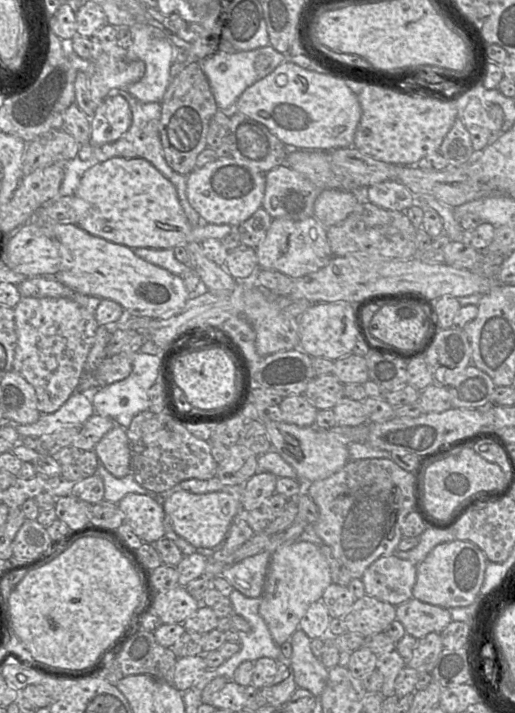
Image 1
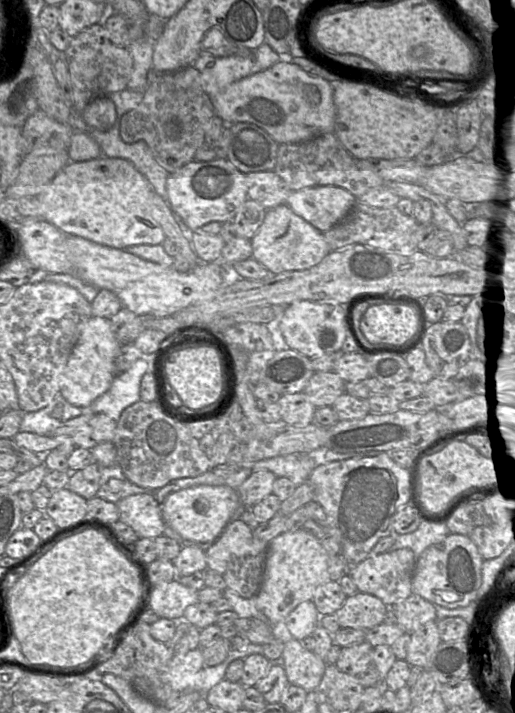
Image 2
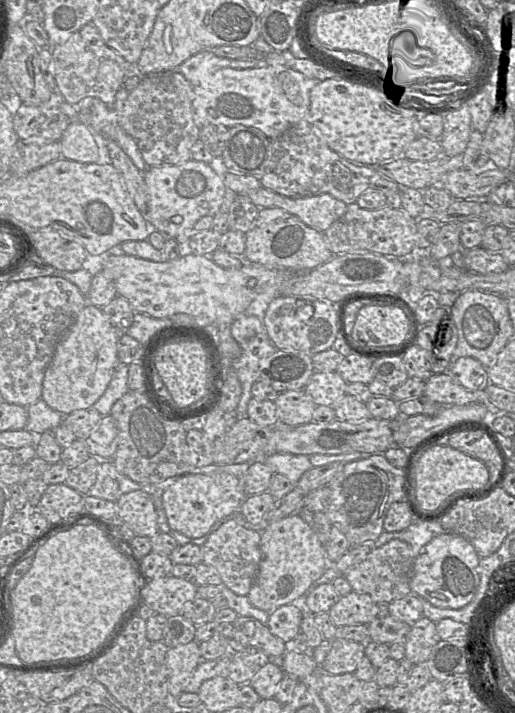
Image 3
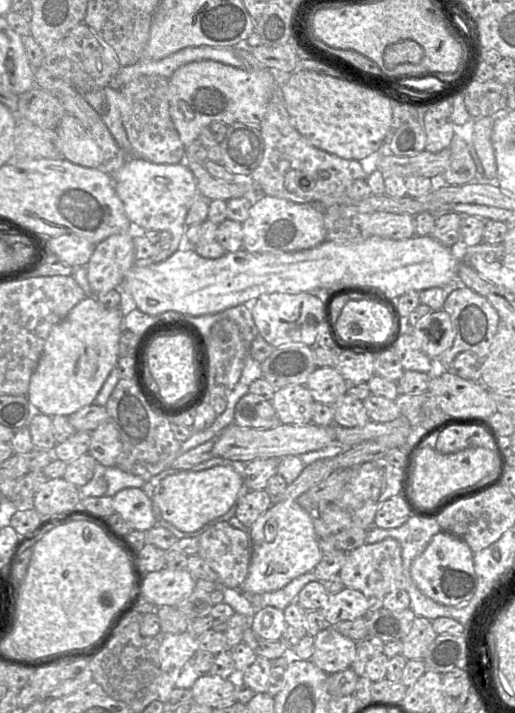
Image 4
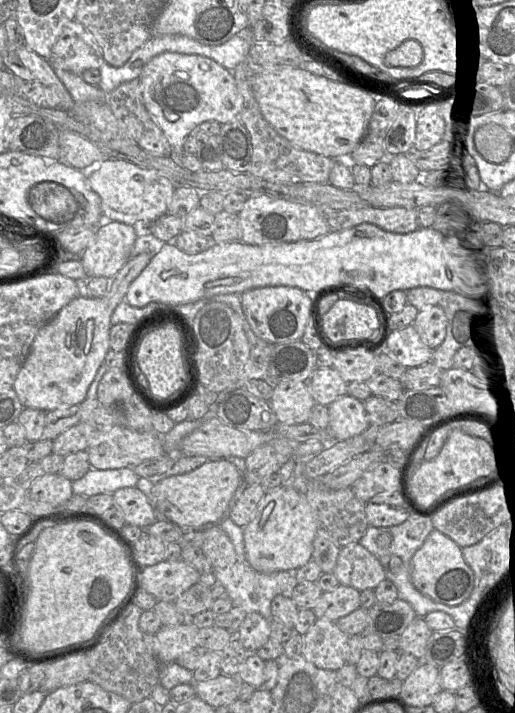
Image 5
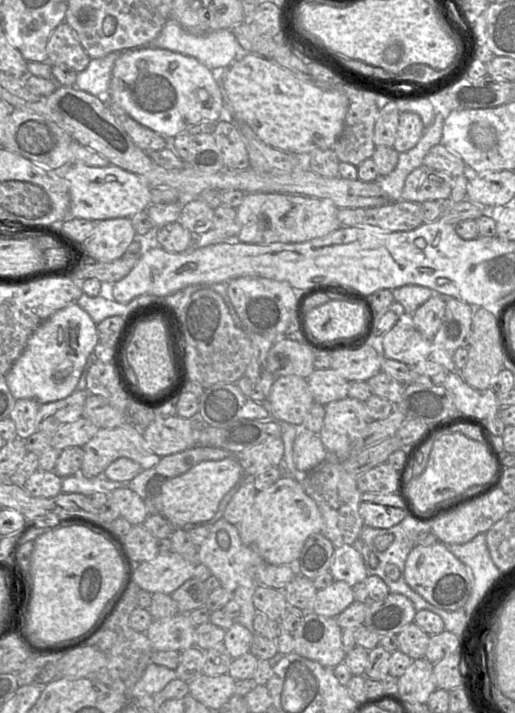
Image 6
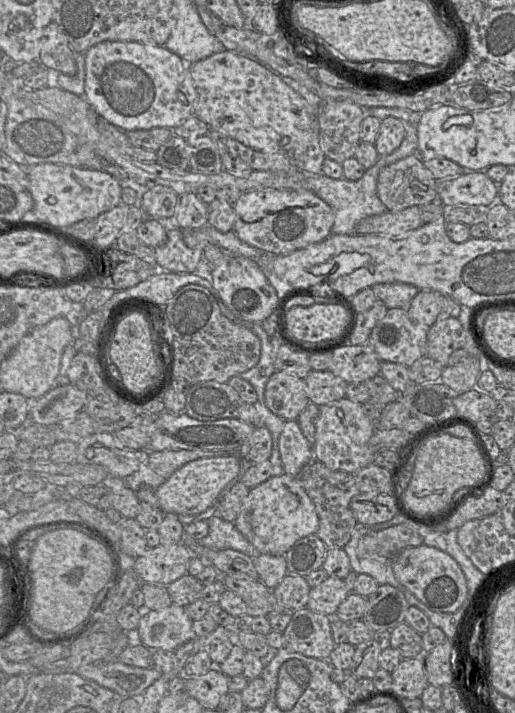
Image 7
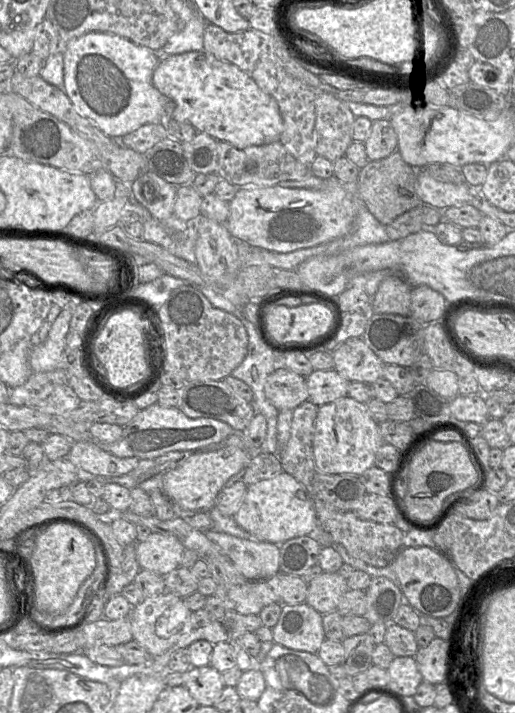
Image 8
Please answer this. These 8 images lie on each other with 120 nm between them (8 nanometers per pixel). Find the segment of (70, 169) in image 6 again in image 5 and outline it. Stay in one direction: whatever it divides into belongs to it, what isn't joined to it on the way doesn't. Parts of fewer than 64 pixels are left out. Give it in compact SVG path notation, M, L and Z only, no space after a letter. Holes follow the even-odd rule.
M105 159L101 166L88 176L92 190L100 197L103 219L133 225L139 220L154 221L167 213L176 185L157 171L141 168L122 159Z

